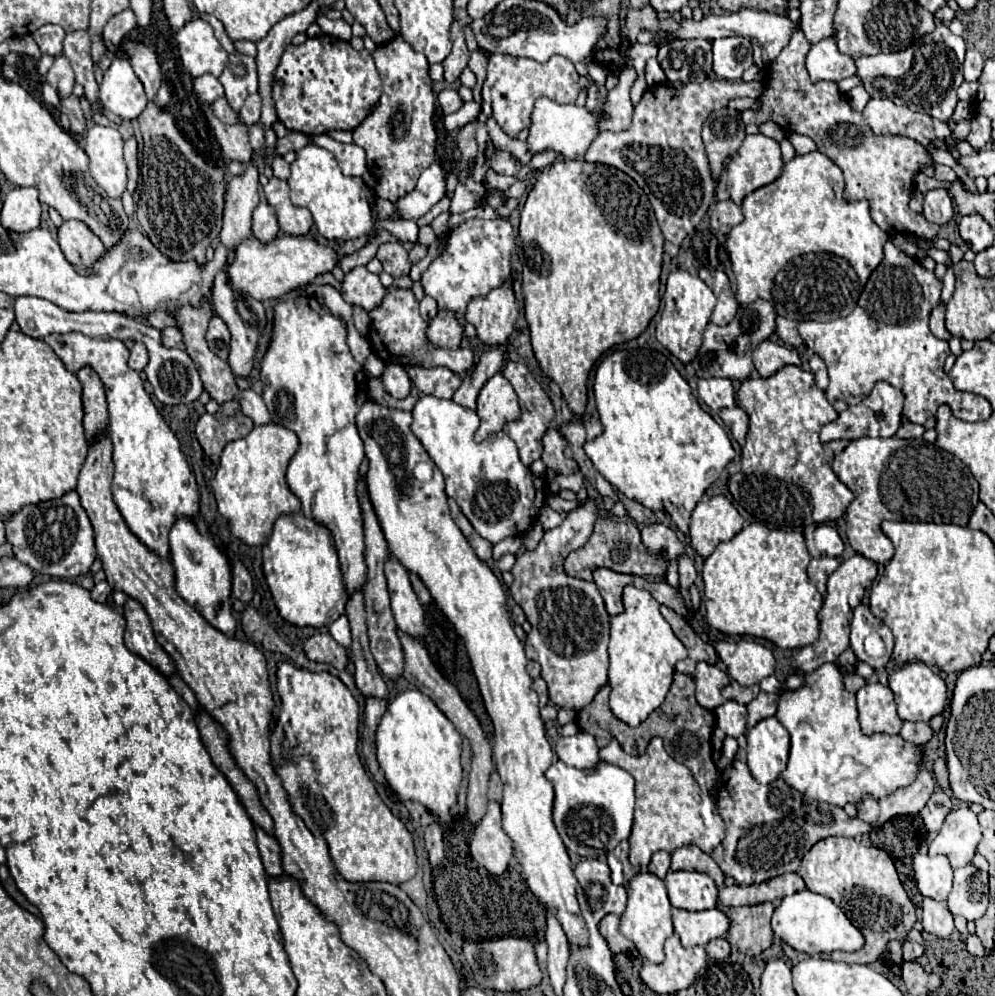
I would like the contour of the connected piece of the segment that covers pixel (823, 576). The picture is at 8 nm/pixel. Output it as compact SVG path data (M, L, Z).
M813 558L807 572L809 572L809 578L811 582L817 586L817 590L821 592L821 596L825 596L825 584L827 584L827 578L835 572L835 568L839 566L839 558Z

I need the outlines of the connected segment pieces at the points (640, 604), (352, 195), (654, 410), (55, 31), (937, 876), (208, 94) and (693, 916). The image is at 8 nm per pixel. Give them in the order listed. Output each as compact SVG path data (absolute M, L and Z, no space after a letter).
M627 586L623 592L625 612L611 618L609 638L609 686L611 712L631 728L637 728L655 708L659 708L671 688L675 662L687 656L687 648L673 634L659 612L659 602L641 588Z
M309 144L299 150L295 162L291 164L291 176L287 182L291 188L291 202L295 206L307 208L313 214L313 222L321 238L331 242L345 242L351 238L367 236L373 230L373 192L365 186L361 178L345 178L339 170L335 156L329 150L315 144Z
M615 350L605 356L595 372L595 400L603 434L585 444L585 452L595 470L627 498L637 500L651 510L669 512L675 526L687 534L693 508L735 456L727 432L699 406L689 384L681 378L671 360L657 350Z
M45 24L39 30L33 32L33 38L37 42L37 46L41 48L43 54L51 54L51 56L59 56L63 52L63 38L65 38L65 30L61 26L55 24Z
M915 854L913 858L913 870L915 870L915 882L923 896L933 900L947 900L947 894L951 892L951 880L953 870L943 856L927 856L927 854Z
M201 74L201 76L197 76L193 80L193 86L195 86L197 96L203 102L207 102L207 104L211 104L211 102L215 102L215 98L223 96L223 86L221 86L221 82L213 74Z
M673 908L673 924L685 948L705 946L707 942L725 936L725 932L729 930L729 918L717 908L701 912Z

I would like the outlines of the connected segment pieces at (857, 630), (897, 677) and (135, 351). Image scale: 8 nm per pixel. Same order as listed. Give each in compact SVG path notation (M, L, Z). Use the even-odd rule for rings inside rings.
M859 604L853 610L853 620L851 620L851 648L853 648L855 656L861 662L867 662L875 670L883 668L889 662L889 658L891 658L891 650L893 650L893 634L891 634L891 630L883 622L879 622L871 614L871 610L867 606L863 606L863 604ZM871 634L879 634L885 640L887 652L881 658L873 658L873 656L869 656L865 652L865 638L871 636Z
M923 662L905 664L889 676L889 688L895 694L901 720L929 722L941 714L947 702L947 686Z
M135 342L133 348L131 348L131 358L129 358L129 366L137 372L141 372L145 366L147 366L147 348L143 346L143 342Z

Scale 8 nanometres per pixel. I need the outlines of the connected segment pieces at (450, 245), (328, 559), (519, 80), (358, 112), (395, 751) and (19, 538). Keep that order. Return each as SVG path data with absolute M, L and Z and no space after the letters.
M463 220L457 228L445 234L445 248L421 276L421 286L427 296L437 300L437 308L453 312L455 318L465 318L471 298L487 296L503 282L511 280L511 254L517 248L515 232L509 220Z
M301 512L297 514L283 514L277 518L269 542L263 546L263 574L267 580L267 586L271 590L271 596L277 604L277 610L281 618L293 626L329 626L345 612L345 586L343 576L339 568L337 550L333 544L333 538L325 526L319 526L315 520L305 518Z
M491 54L487 64L487 78L483 82L483 94L491 96L493 118L509 138L517 138L523 128L531 124L531 112L535 100L547 96L557 104L573 104L579 94L579 74L573 62L563 56L551 56L547 62L535 62L529 58L515 58L509 54Z
M321 34L299 46L287 46L273 72L271 98L277 118L289 128L309 136L329 130L355 130L375 108L381 94L381 78L367 50L353 50L349 42Z
M405 690L389 700L377 728L377 760L391 790L401 800L413 800L435 812L441 820L451 820L451 806L463 778L461 734L453 722L421 690Z
M75 490L57 500L25 506L7 522L7 542L19 562L53 578L77 578L89 572L95 560L93 528Z

